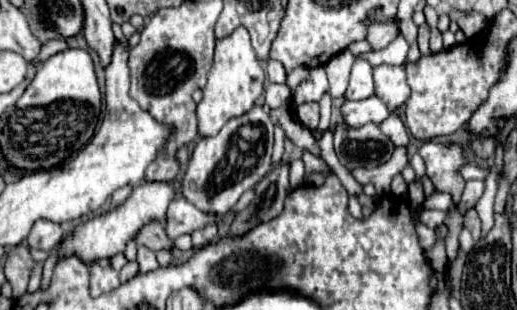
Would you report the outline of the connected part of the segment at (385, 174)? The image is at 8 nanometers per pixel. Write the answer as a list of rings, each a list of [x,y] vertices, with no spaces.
[[[395,148],[393,156],[389,162],[377,166],[377,168],[357,168],[353,170],[351,174],[357,178],[357,182],[361,184],[373,184],[377,194],[379,196],[385,196],[389,194],[389,188],[391,188],[391,180],[403,172],[403,168],[409,164],[409,158],[407,158],[407,150],[405,148]]]

